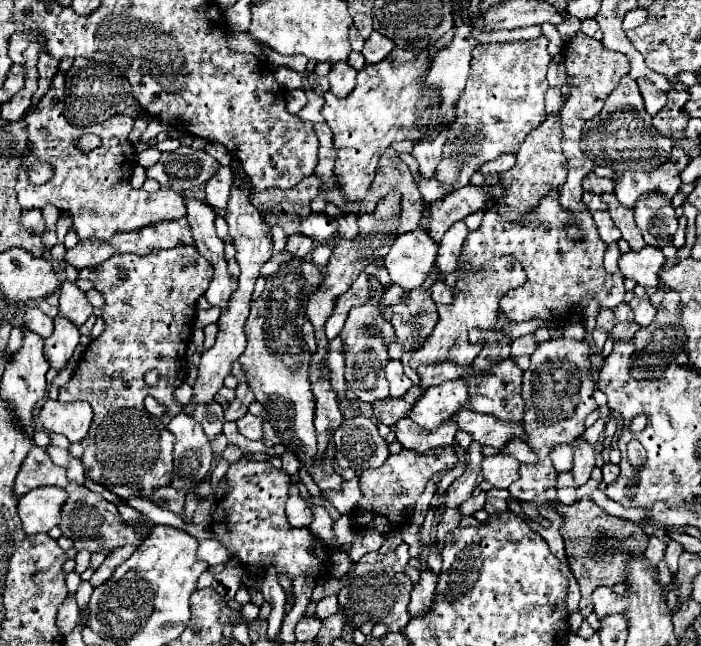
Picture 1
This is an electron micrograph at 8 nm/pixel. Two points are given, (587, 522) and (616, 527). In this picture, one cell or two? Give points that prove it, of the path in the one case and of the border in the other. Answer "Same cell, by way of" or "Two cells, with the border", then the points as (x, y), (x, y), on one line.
Same cell, by way of (601, 521)

